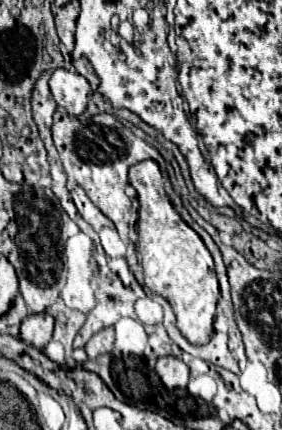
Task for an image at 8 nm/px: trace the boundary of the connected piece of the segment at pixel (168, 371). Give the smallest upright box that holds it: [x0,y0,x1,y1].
[155,357,189,389]

